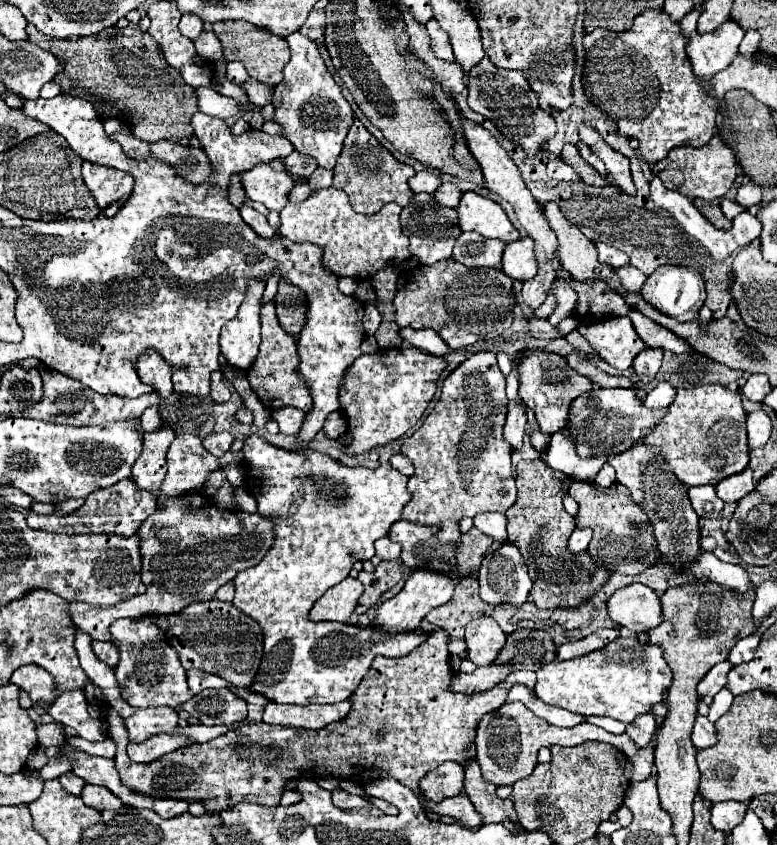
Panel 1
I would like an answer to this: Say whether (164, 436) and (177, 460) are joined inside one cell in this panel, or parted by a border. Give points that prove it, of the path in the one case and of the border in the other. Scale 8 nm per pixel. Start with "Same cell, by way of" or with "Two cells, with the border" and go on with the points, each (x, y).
Two cells, with the border (158, 500), (160, 499), (160, 486), (167, 472), (167, 453), (177, 435)

